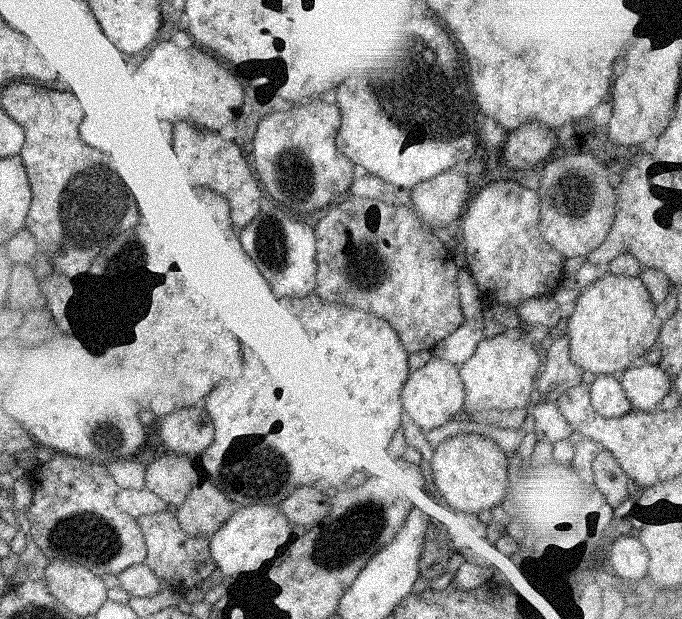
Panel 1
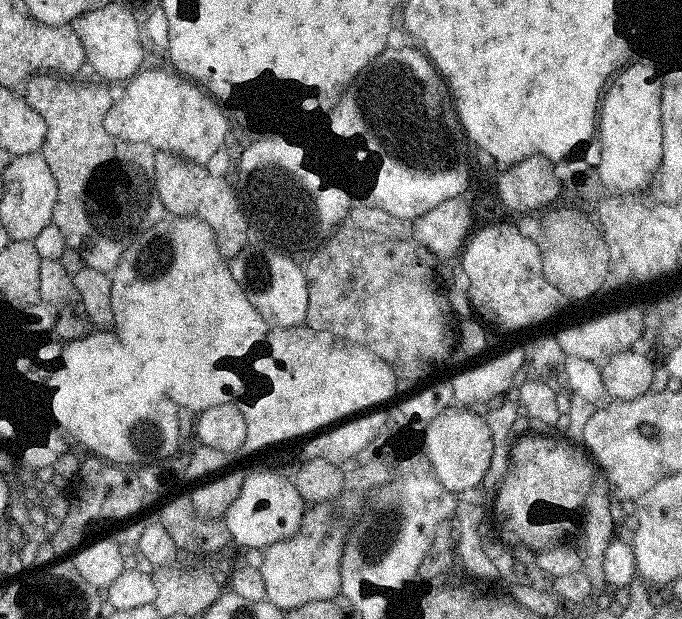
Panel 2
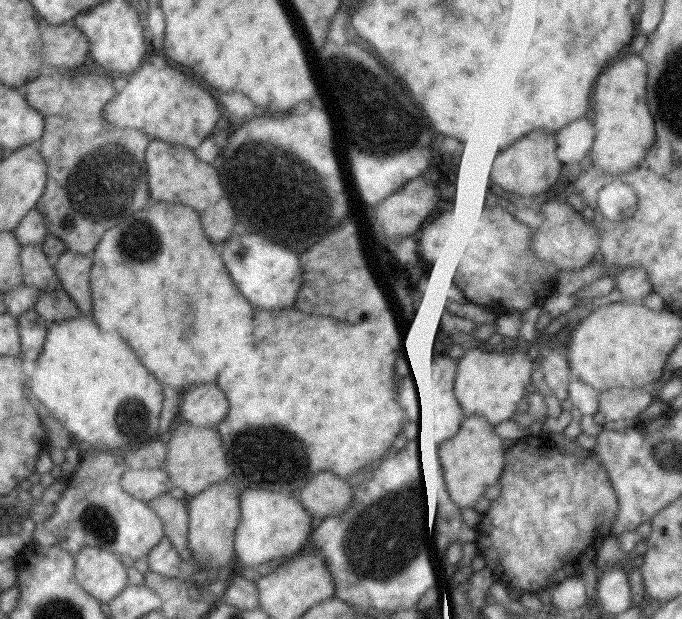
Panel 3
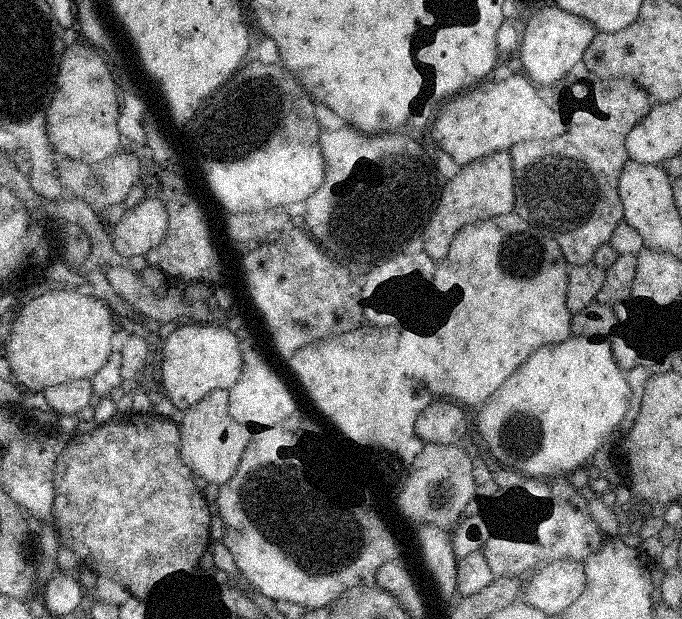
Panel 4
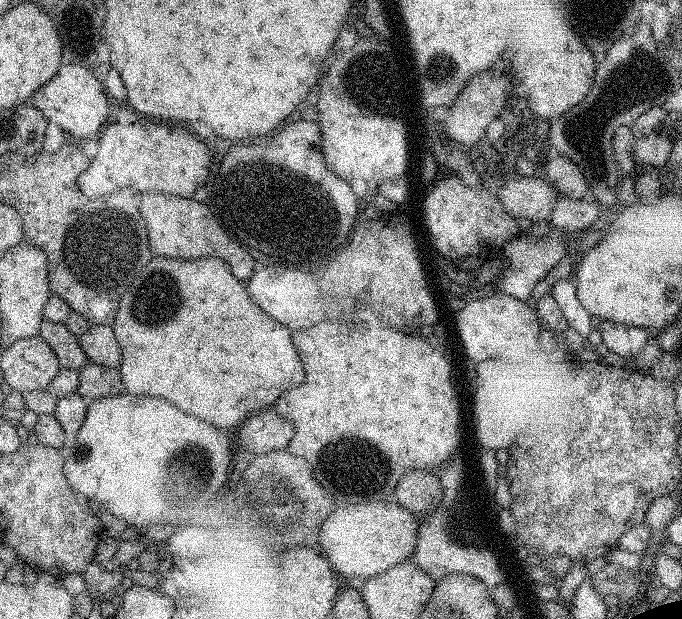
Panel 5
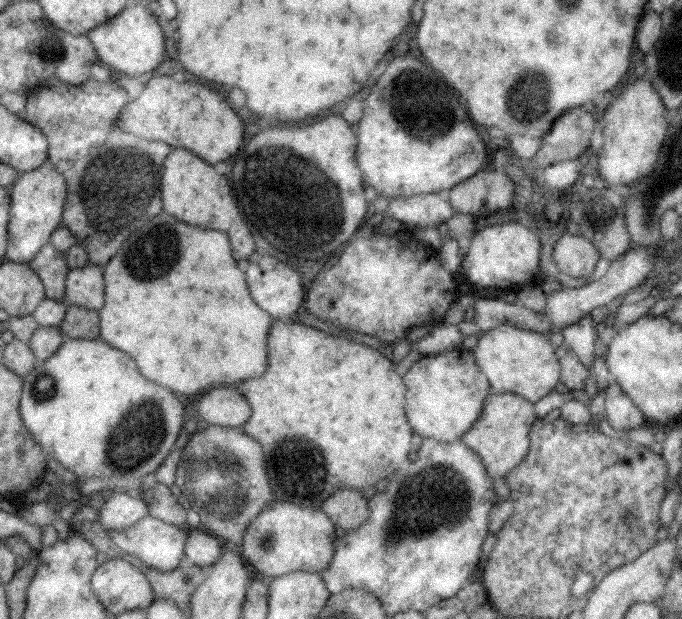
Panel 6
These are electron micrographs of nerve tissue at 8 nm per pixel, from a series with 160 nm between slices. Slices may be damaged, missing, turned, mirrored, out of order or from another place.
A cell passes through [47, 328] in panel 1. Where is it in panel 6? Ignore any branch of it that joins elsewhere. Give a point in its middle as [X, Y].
[79, 324]

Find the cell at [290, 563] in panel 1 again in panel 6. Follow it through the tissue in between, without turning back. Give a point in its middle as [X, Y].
[294, 599]

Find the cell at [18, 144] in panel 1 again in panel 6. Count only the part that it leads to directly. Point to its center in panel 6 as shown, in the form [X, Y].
[22, 147]

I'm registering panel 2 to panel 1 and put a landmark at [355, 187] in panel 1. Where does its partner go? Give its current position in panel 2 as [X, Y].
[344, 215]

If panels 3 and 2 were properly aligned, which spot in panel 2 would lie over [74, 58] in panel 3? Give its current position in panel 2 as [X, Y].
[75, 66]

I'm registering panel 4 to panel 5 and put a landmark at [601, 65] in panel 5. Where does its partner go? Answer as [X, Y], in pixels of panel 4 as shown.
[33, 127]

